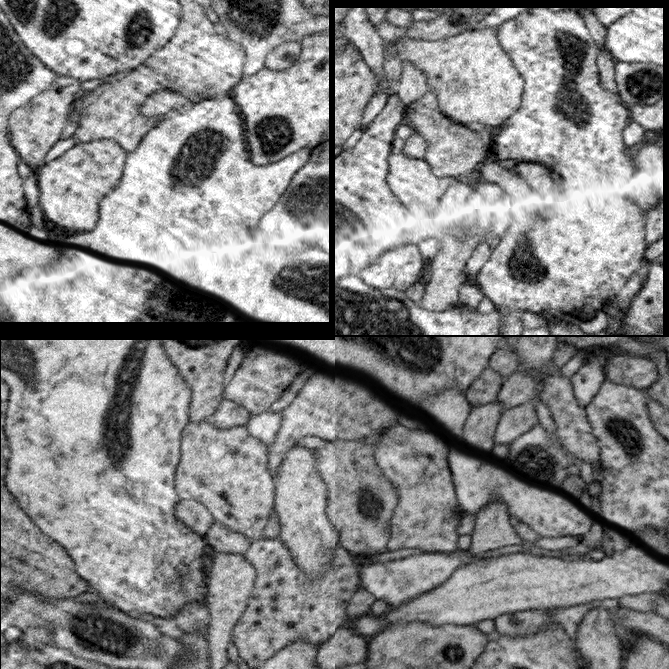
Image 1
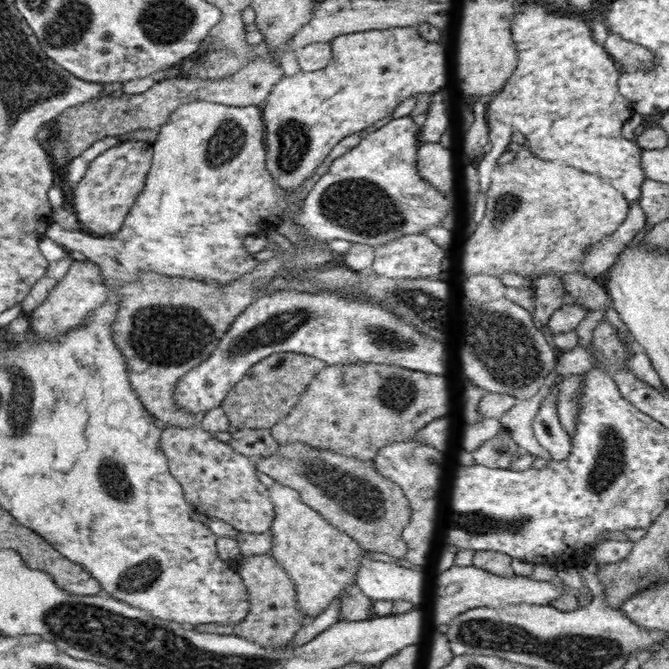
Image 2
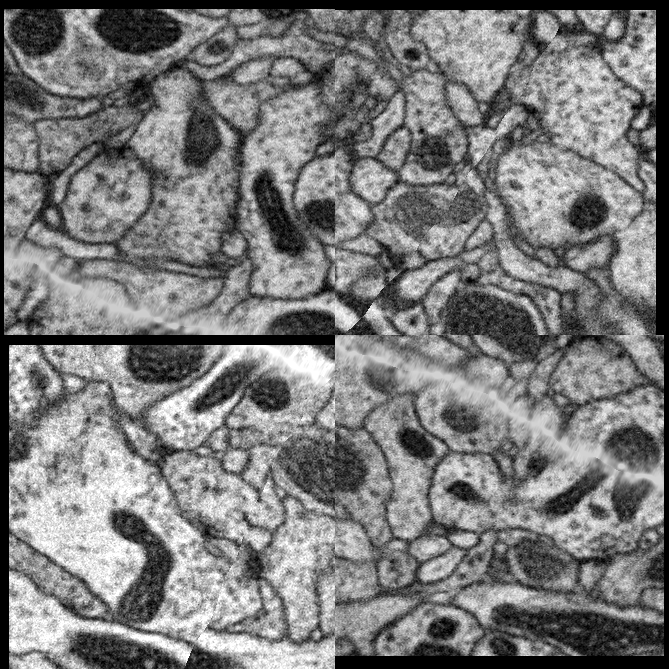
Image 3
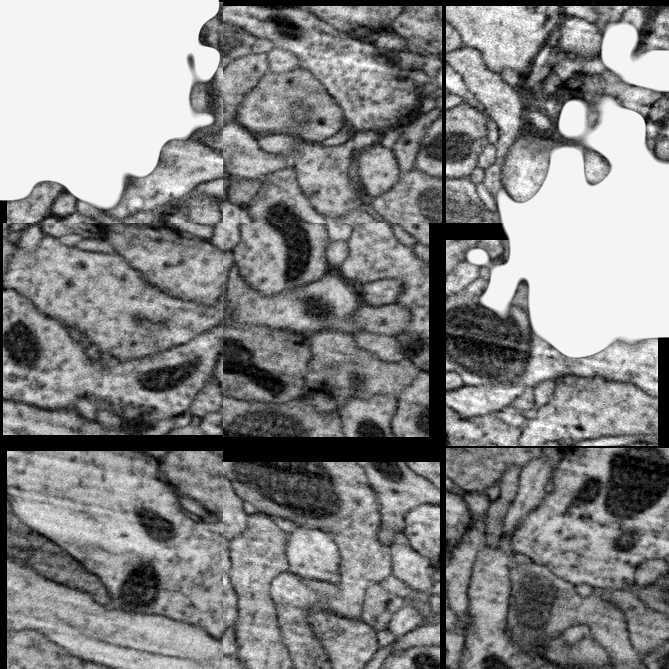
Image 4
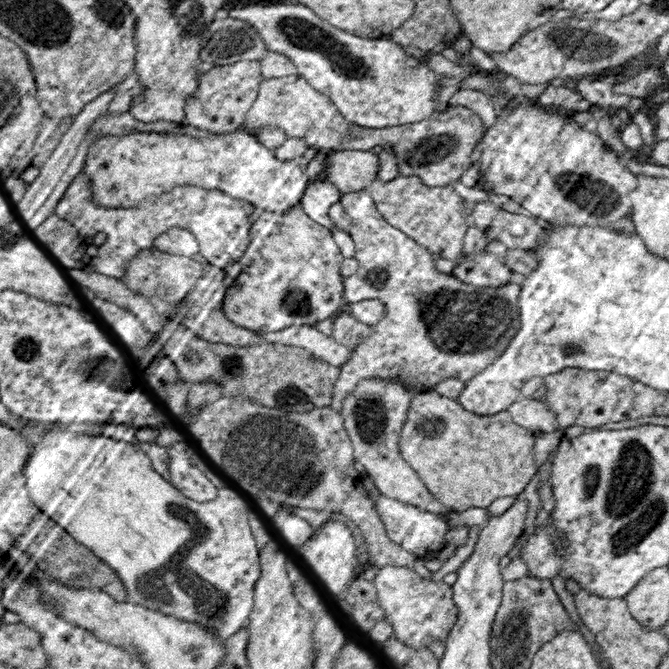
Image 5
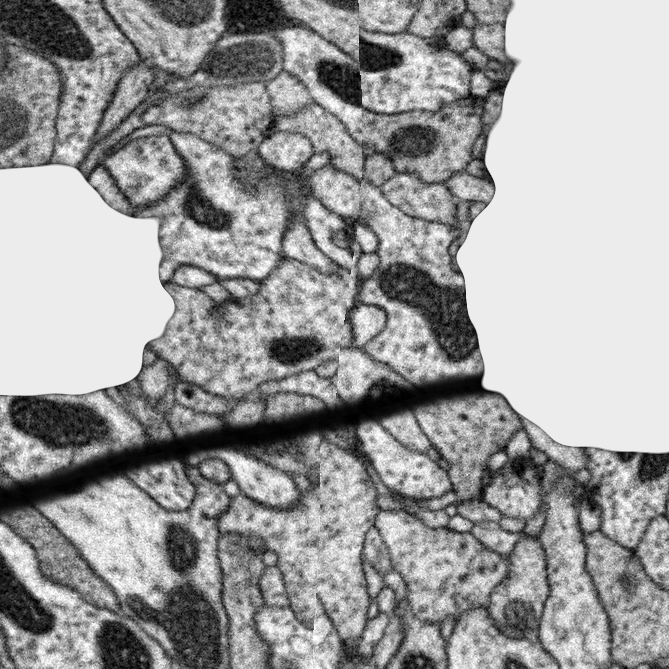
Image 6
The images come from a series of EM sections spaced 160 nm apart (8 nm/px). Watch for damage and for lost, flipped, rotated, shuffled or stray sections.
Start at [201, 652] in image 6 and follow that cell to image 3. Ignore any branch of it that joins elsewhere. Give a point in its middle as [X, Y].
[72, 486]

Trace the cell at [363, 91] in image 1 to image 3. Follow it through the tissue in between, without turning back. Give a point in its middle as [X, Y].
[289, 263]

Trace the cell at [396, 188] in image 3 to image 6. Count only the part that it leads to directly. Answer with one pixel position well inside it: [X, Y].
[431, 202]

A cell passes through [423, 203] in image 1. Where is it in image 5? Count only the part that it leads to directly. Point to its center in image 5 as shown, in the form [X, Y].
[350, 171]

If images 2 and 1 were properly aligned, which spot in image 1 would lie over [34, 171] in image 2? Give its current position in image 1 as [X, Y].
[9, 165]

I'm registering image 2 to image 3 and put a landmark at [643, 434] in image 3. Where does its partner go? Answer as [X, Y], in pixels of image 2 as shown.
[638, 460]

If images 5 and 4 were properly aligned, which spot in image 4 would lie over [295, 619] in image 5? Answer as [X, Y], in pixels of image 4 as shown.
[271, 649]

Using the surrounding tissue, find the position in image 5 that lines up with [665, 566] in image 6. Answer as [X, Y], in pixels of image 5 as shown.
[658, 611]

